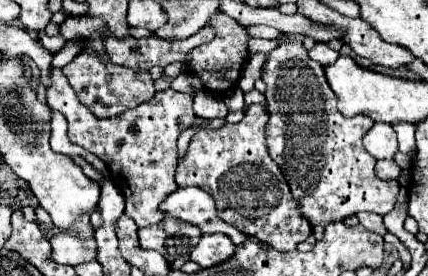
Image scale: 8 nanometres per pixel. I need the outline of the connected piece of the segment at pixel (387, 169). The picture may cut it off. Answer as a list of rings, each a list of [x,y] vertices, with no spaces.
[[[393,159],[391,161],[377,161],[377,165],[375,165],[375,175],[379,179],[385,179],[385,181],[387,179],[397,179],[399,173],[401,173],[401,169]]]

